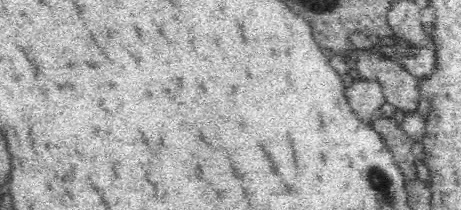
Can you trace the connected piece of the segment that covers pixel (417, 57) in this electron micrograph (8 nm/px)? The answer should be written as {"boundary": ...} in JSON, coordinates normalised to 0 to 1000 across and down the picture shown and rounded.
{"boundary":[[[859,190],[848,210],[850,243],[863,238],[876,276],[872,314],[905,371],[920,371],[946,333],[946,243],[939,219],[889,229]]]}

